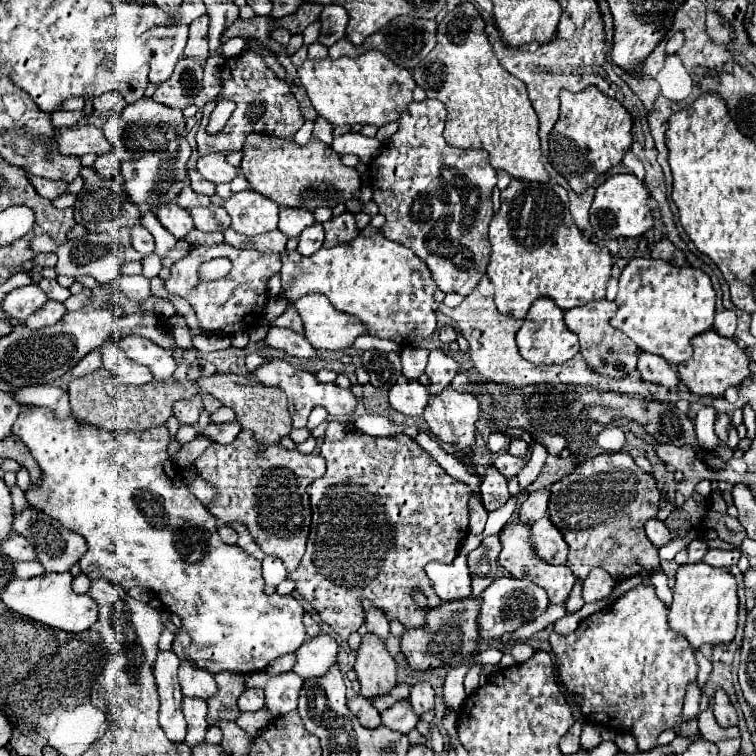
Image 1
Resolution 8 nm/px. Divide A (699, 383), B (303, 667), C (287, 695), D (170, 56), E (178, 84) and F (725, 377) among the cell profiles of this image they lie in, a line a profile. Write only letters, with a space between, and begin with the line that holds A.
A F
B
C
D
E

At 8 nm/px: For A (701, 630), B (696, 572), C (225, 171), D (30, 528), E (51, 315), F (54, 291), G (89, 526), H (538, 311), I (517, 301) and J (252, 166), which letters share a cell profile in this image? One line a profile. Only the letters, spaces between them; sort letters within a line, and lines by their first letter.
A B
C
D
E
F
G
H
I
J

